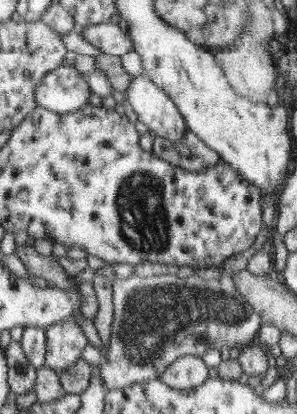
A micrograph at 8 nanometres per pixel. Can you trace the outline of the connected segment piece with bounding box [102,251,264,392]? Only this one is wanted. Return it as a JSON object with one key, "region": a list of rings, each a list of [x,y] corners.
{"region":[[[248,251],[228,259],[220,279],[204,279],[201,272],[187,278],[174,274],[142,277],[131,275],[128,278],[112,280],[114,313],[110,330],[108,361],[102,365],[107,390],[123,389],[133,383],[144,383],[160,379],[169,366],[188,355],[206,356],[211,348],[238,347],[243,349],[258,340],[258,335],[250,340],[250,332],[238,324],[260,324],[264,326],[262,313],[237,289],[235,276],[248,268]]]}

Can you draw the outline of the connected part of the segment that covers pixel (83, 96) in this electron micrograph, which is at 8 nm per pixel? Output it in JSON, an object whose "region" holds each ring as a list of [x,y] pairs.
{"region":[[[76,65],[63,66],[51,72],[40,84],[37,101],[40,107],[68,114],[88,105],[92,94],[94,91],[90,83],[82,77],[82,72]]]}

